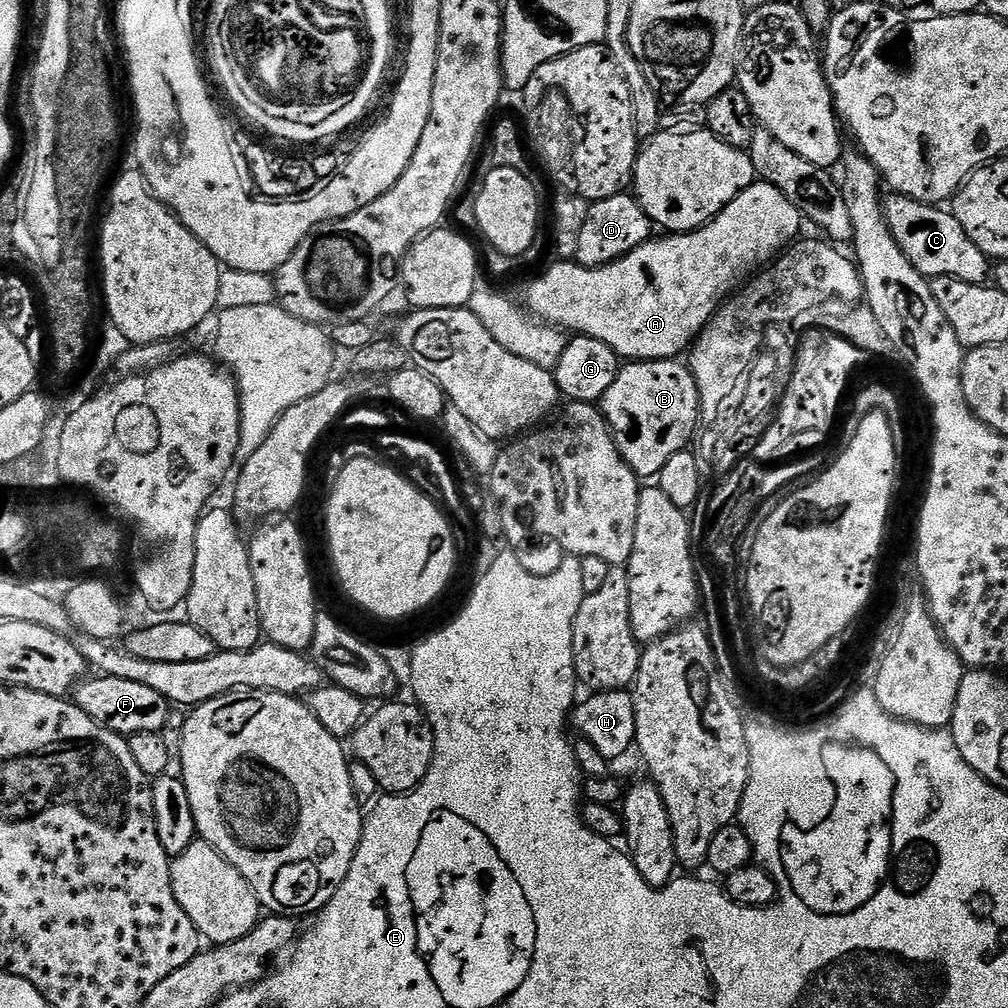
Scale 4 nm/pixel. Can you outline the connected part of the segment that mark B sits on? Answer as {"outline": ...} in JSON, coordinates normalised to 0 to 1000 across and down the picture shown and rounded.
{"outline":[[[671,355],[620,360],[593,404],[599,410],[615,452],[635,474],[654,473],[657,462],[688,439],[694,421],[692,383],[686,365]]]}

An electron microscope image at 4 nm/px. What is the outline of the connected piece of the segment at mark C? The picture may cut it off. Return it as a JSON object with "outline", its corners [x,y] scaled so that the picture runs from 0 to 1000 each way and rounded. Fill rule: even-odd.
{"outline":[[[885,192],[882,195],[876,199],[881,227],[887,240],[891,240],[891,248],[903,256],[903,264],[907,264],[907,268],[919,276],[941,274],[963,282],[975,282],[981,277],[981,255],[962,240],[958,228],[954,228],[954,220],[950,220],[943,209],[927,202],[916,202],[902,194]]]}

